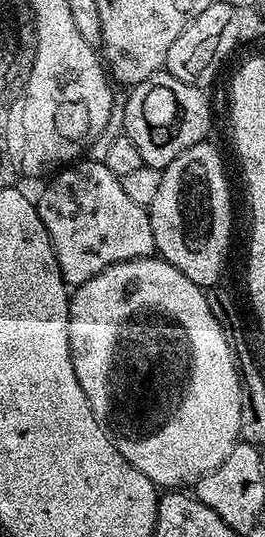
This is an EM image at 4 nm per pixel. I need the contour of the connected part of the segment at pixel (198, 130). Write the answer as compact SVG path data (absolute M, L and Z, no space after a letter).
M159 72L148 76L139 86L133 87L127 96L127 107L124 108L123 124L125 134L136 144L145 165L163 171L180 152L192 148L197 142L203 141L210 130L210 102L203 91L192 84L184 84L184 80L176 80L176 76Z

